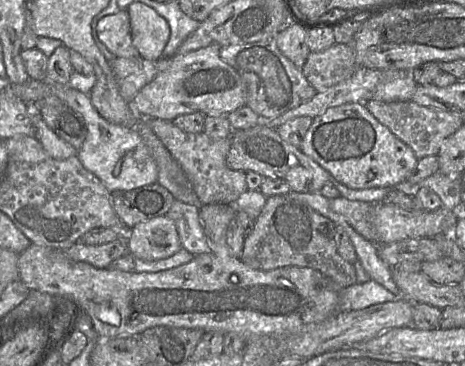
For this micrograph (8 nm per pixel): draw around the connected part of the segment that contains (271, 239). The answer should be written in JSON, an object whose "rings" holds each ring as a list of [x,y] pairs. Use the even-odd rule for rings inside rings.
{"rings":[[[289,194],[266,198],[253,230],[245,236],[240,259],[249,267],[263,271],[286,266],[311,268],[332,279],[341,288],[356,283],[354,265],[337,252],[335,223]]]}

